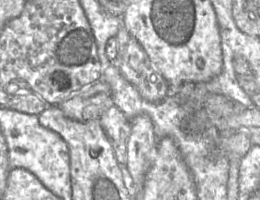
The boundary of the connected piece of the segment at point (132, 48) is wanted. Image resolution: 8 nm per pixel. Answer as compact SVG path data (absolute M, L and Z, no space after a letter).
M131 36L122 59L116 62L121 75L148 102L158 103L170 95L171 87L156 71L139 42Z

